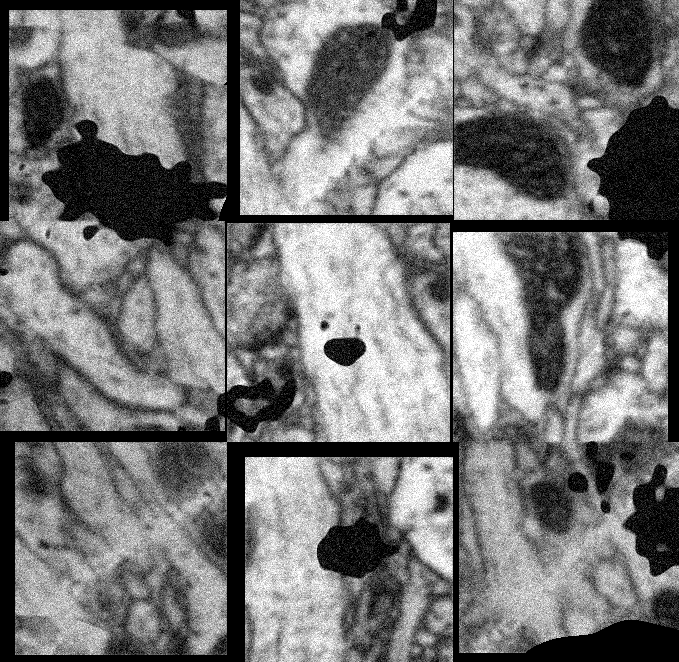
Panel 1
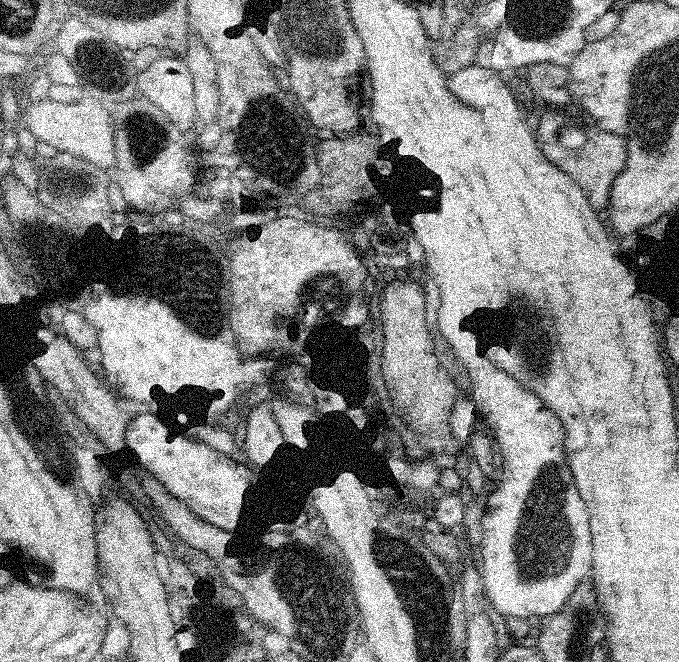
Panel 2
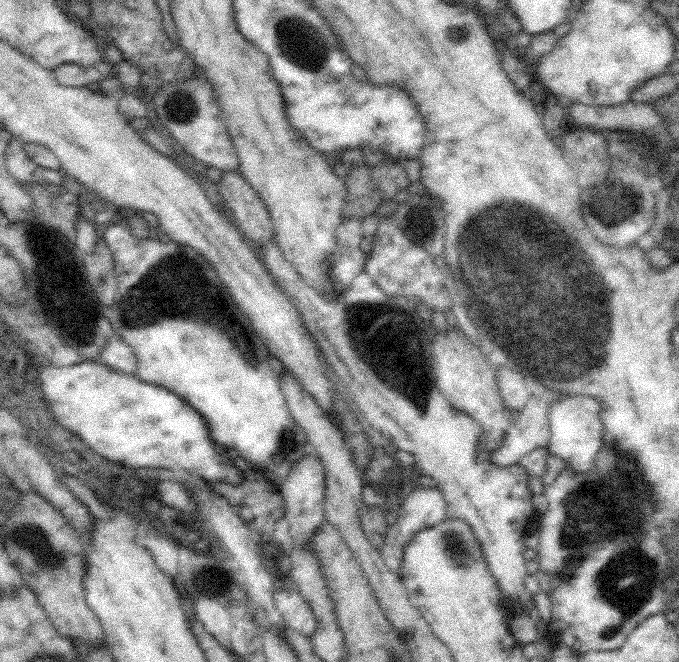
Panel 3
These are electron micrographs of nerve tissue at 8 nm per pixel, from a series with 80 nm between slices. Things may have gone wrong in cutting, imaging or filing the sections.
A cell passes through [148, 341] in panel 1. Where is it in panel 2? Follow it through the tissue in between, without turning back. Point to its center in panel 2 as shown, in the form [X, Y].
[265, 445]

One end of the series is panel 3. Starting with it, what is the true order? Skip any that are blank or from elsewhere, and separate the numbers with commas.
3, 1, 2

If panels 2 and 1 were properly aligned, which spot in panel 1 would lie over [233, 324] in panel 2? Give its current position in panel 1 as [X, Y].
[572, 188]

